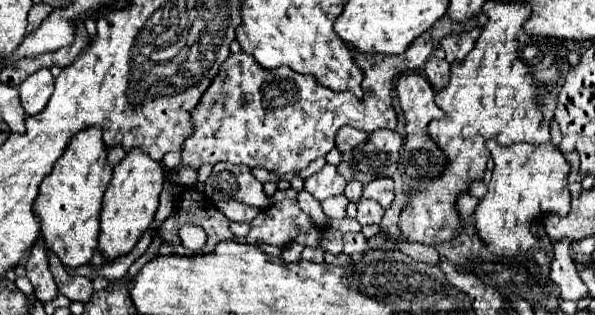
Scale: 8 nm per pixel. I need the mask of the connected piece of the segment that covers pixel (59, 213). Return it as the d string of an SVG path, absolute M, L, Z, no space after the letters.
M89 127L71 139L69 147L39 187L33 211L41 223L41 237L47 249L53 251L65 267L75 269L89 263L97 249L99 211L111 173L113 169L107 163L107 149L103 145L101 131L97 127Z

